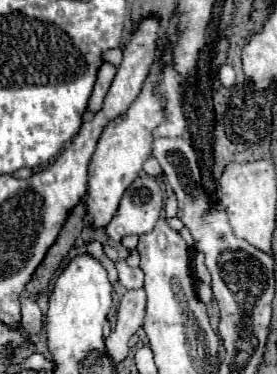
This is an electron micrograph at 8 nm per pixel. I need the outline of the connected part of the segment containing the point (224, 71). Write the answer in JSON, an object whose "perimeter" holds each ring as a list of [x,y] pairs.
{"perimeter":[[[224,64],[219,67],[217,77],[223,87],[229,88],[235,85],[236,77],[230,65]]]}

